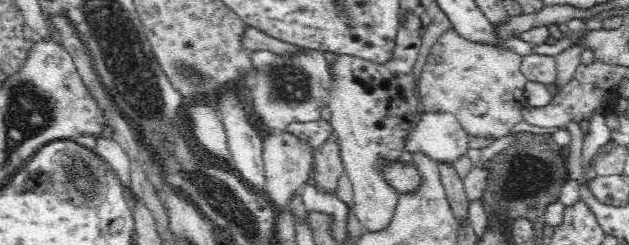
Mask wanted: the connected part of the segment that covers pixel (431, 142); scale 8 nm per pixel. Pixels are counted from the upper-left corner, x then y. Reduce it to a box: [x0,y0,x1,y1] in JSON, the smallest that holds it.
[404,111,468,163]

